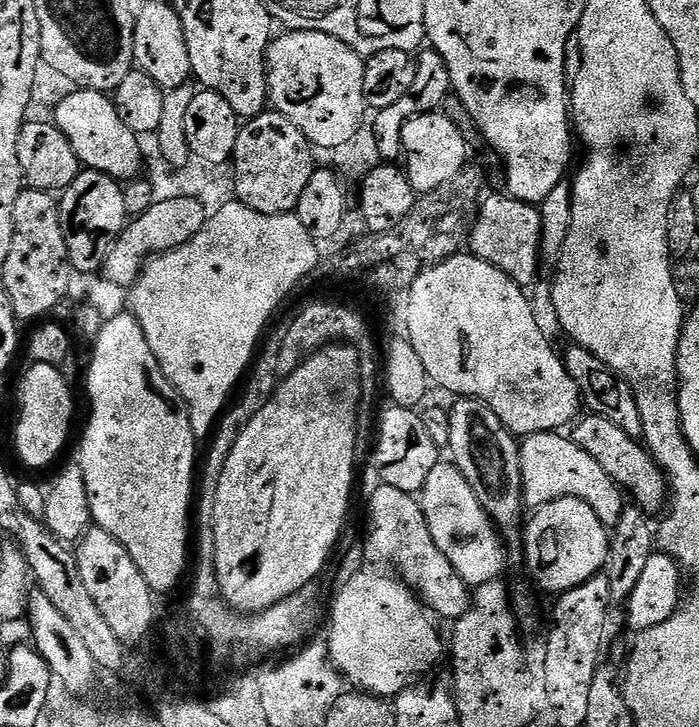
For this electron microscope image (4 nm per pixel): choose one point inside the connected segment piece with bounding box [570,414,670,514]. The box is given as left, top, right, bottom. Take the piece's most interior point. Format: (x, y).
(629, 463)

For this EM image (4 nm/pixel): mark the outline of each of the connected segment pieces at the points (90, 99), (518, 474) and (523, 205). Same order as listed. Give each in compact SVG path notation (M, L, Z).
M72 90L69 96L60 100L54 117L56 127L66 134L74 154L78 154L81 165L93 172L113 176L118 181L127 182L141 175L140 167L144 164L144 152L140 149L141 137L122 122L116 109L116 101L103 92Z
M460 398L455 403L456 405L451 405L448 414L450 438L447 451L452 452L451 463L456 465L466 482L470 482L474 498L478 498L478 502L496 525L507 551L519 553L522 548L522 529L526 524L520 444L517 437L498 418L498 414L494 414L494 410L490 410L490 406L486 406L481 400Z
M507 194L483 197L480 212L476 215L472 227L471 255L478 257L482 262L490 262L490 266L498 266L498 270L502 270L502 274L511 278L518 287L528 290L535 282L536 274L542 269L541 242L542 218L537 205L515 200Z

